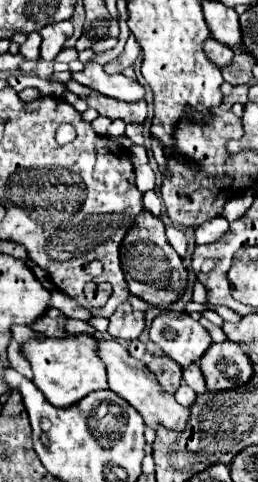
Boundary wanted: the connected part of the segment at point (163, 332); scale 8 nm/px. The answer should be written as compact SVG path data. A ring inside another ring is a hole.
M164 311L150 327L152 341L182 367L198 361L212 343L208 331L188 313Z

